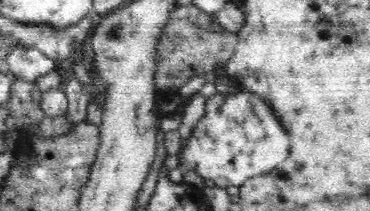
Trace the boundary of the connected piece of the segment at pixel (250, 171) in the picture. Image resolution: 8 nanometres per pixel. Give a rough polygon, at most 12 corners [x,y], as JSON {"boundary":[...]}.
{"boundary":[[216,92],[181,164],[241,186],[290,139],[257,95]]}

